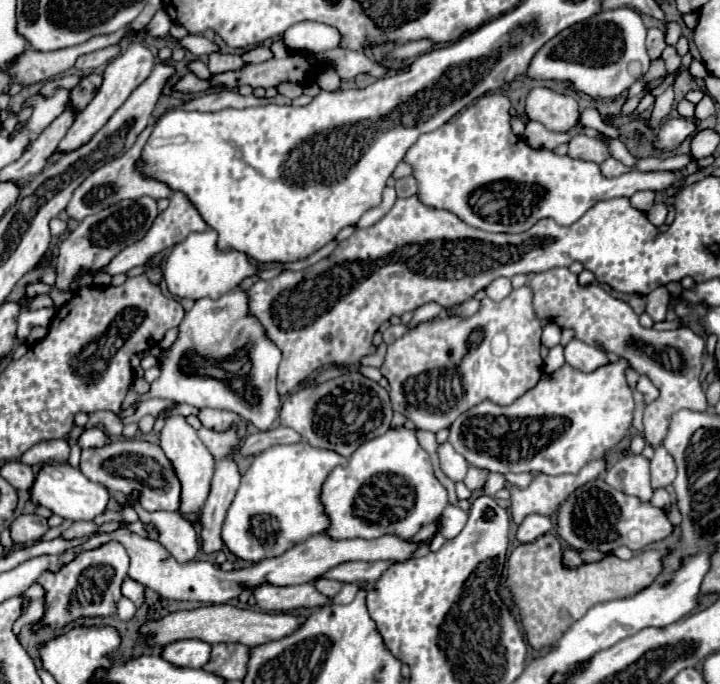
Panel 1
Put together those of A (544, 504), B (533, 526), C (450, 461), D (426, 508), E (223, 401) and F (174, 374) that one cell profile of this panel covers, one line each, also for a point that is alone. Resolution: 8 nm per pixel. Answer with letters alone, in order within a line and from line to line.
A
B
C
D
E F

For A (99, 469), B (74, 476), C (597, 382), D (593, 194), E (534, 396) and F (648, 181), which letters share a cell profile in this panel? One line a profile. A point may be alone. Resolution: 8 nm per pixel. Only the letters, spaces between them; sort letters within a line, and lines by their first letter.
A
B
C E
D F

